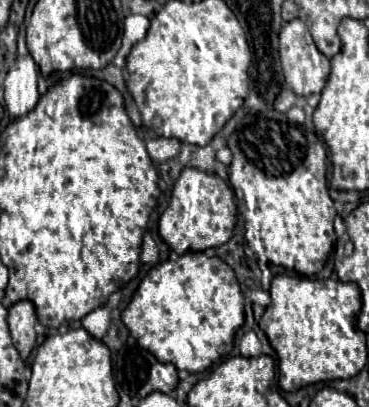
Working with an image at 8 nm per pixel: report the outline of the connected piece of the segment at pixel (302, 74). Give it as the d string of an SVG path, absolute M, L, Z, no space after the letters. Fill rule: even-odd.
M295 18L291 22L287 22L281 28L279 34L279 58L281 58L281 66L283 66L283 76L287 80L287 86L299 94L299 96L309 96L309 94L319 94L325 88L331 64L329 58L323 56L317 46L313 44L313 38L309 34L309 28L303 24L303 20Z

